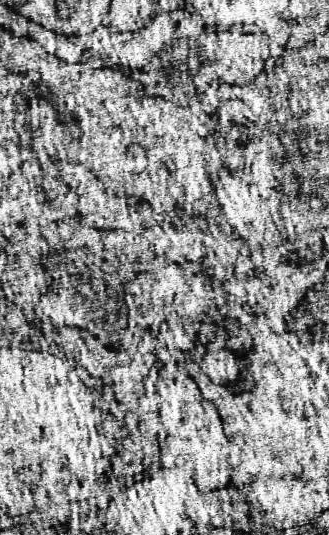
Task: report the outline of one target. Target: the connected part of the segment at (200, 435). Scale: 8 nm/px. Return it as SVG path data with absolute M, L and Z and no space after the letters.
M165 364L155 382L157 412L159 412L159 460L163 466L173 466L175 454L193 464L193 482L199 490L225 490L231 480L231 466L227 462L227 436L211 402L201 396L197 384L177 364Z

